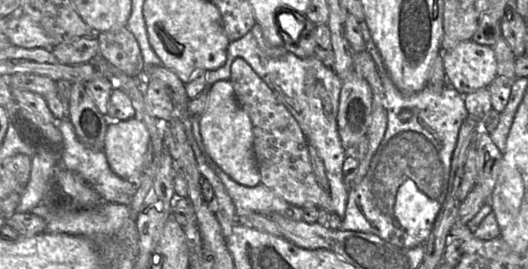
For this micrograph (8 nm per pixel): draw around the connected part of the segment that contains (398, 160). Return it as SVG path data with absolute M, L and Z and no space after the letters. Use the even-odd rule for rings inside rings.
M361 20L359 21L359 25L363 39L365 41L366 51L368 51L372 56L384 86L385 97L386 97L385 108L387 110L388 120L387 120L386 131L374 156L370 161L367 173L365 174L364 178L358 185L349 189L347 206L345 214L341 221L340 229L373 233L393 245L404 248L414 248L420 245L424 245L426 243L433 228L436 217L442 208L446 192L448 189L452 155L458 140L459 130L461 128L463 121L467 118L468 112L465 107L464 96L449 84L447 84L441 91L433 91L428 86L426 86L424 89L416 93L412 94L402 93L390 79L388 72L384 66L382 57L377 47L375 46L375 44L373 44L371 40L372 37L370 32L368 32L366 22L364 20Z

